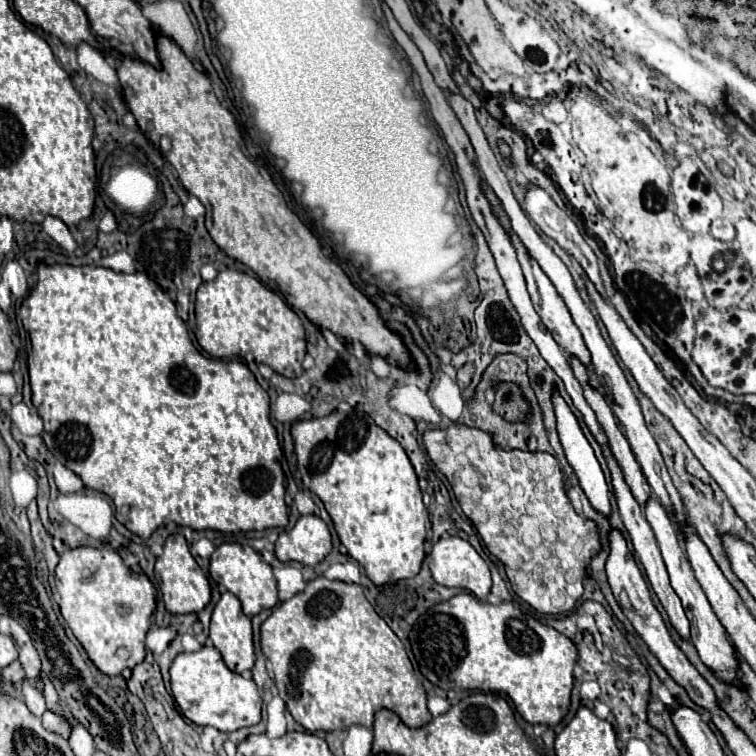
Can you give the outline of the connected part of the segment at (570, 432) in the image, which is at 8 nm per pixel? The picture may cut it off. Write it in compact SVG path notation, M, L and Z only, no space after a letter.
M557 392L553 394L553 406L555 406L555 414L557 414L559 440L561 440L561 444L563 444L563 450L565 450L565 456L567 456L571 468L575 470L575 474L577 474L577 478L579 478L579 484L581 484L585 496L589 498L589 502L593 504L595 510L599 510L601 514L609 514L609 512L611 512L611 504L609 504L611 492L609 492L609 486L607 486L607 482L605 482L603 470L601 470L601 466L599 466L599 462L597 462L597 458L595 458L595 454L593 454L591 444L587 442L587 438L585 438L585 434L583 434L583 430L581 430L577 418L575 418L575 414L571 412L571 408L565 404L565 400L563 400Z

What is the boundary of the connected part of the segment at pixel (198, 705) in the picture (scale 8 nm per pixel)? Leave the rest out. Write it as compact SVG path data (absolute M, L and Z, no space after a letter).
M201 646L191 654L177 654L171 668L171 692L185 718L199 726L213 726L221 732L235 732L239 728L253 726L261 720L261 694L251 678L231 672L219 650L213 646Z

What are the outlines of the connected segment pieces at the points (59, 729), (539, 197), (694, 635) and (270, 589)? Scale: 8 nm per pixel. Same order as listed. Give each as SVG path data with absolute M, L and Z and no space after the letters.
M49 710L43 714L43 726L45 726L47 730L51 730L51 732L61 734L63 738L69 738L71 724L69 724L65 718L61 718L61 716L57 716L57 714L49 712Z
M525 182L525 184L521 184L521 188L523 188L523 192L525 192L525 202L523 202L523 208L525 208L525 212L529 214L529 218L547 234L547 236L551 236L563 250L567 250L567 254L569 256L573 256L573 260L575 262L579 262L581 264L581 268L587 272L587 276L589 276L589 280L597 286L597 290L601 292L601 296L605 296L605 288L603 288L603 282L601 282L601 278L599 278L599 268L597 268L597 256L593 254L593 250L589 248L589 244L583 240L583 236L581 236L581 232L579 232L579 228L575 226L575 222L553 202L553 198L543 190L543 188L539 188L537 184L531 184L531 182Z
M649 496L649 500L645 502L643 506L643 512L647 516L647 522L649 526L653 528L655 532L655 538L657 538L657 544L659 544L659 550L661 550L661 556L663 556L663 562L667 566L667 572L669 572L669 580L671 580L671 586L675 590L675 594L681 598L681 604L685 608L685 614L689 618L689 624L691 624L691 642L693 646L697 648L701 660L705 666L709 666L717 678L721 678L723 682L733 682L733 684L739 684L739 678L737 678L737 656L735 656L735 650L727 638L727 632L725 628L721 626L721 622L717 620L715 612L711 610L711 604L703 592L703 588L697 584L697 578L693 576L693 570L689 568L689 560L685 560L685 550L681 548L681 542L679 542L679 536L677 536L677 530L669 518L669 514L665 512L665 508L661 506L661 502L657 500L657 496Z
M221 544L211 554L209 574L217 584L223 584L231 594L235 594L241 600L243 612L247 616L255 616L265 608L273 608L277 600L277 582L273 576L271 566L261 558L259 552L255 552L251 546L241 544Z

